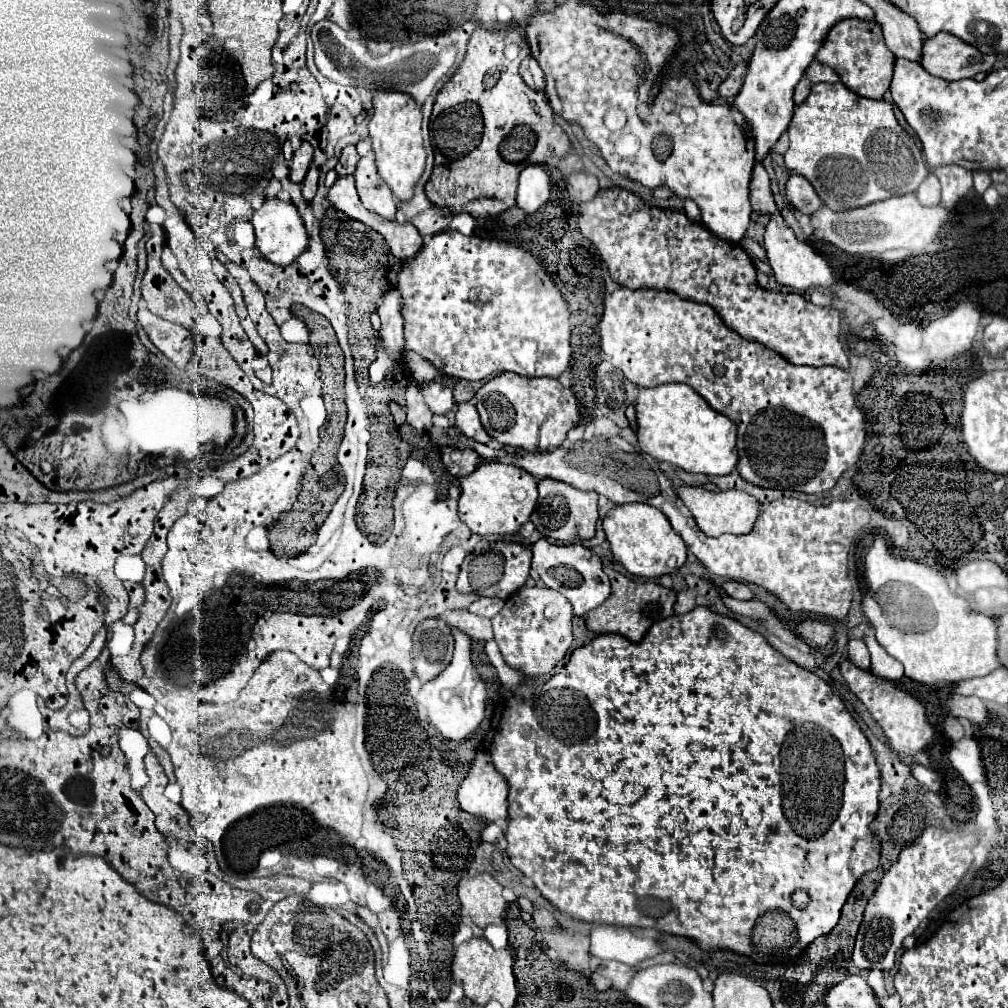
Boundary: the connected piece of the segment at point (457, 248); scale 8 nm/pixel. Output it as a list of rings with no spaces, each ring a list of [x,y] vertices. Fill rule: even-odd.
[[[442,231],[442,233],[436,233],[432,235],[424,245],[422,249],[414,255],[414,259],[410,259],[406,263],[406,267],[402,269],[400,277],[398,277],[398,289],[402,293],[402,299],[404,299],[404,341],[408,345],[410,351],[416,351],[418,355],[422,355],[424,359],[428,359],[430,363],[434,363],[436,369],[448,373],[448,375],[454,375],[454,377],[460,377],[460,379],[468,379],[468,381],[480,381],[480,379],[486,379],[494,373],[502,373],[502,371],[514,371],[518,375],[524,375],[524,377],[560,377],[562,371],[570,365],[572,361],[572,349],[570,349],[570,323],[568,323],[568,307],[566,307],[566,301],[562,299],[560,291],[556,289],[556,285],[552,283],[552,279],[546,275],[546,271],[540,267],[540,263],[524,249],[520,247],[514,247],[514,245],[508,245],[508,243],[502,243],[502,241],[492,241],[492,239],[480,239],[476,235],[472,237],[464,237],[462,233],[458,231]],[[524,341],[532,343],[536,351],[526,351],[522,345]]]

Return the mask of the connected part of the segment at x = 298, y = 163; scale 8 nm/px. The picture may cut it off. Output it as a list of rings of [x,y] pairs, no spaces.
[[[302,141],[302,145],[294,151],[294,157],[292,157],[292,163],[290,163],[290,181],[302,183],[310,163],[312,163],[312,145]]]

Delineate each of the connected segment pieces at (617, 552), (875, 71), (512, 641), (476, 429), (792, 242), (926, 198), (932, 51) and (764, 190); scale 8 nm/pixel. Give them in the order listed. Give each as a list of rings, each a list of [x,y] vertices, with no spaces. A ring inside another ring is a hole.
[[[616,505],[606,513],[602,527],[614,559],[632,575],[656,579],[664,573],[672,573],[686,561],[686,543],[682,541],[682,537],[678,537],[678,533],[674,533],[670,521],[652,505]]]
[[[842,19],[838,21],[824,39],[816,59],[820,63],[830,65],[842,79],[842,83],[868,99],[882,99],[888,91],[892,81],[892,67],[894,67],[894,53],[884,43],[882,27],[876,21],[862,21],[862,19]]]
[[[522,587],[512,597],[506,599],[506,605],[498,615],[492,617],[494,641],[500,647],[504,661],[522,671],[526,681],[550,673],[554,665],[566,655],[572,645],[572,605],[558,591],[548,587]],[[546,607],[558,607],[558,615],[548,619],[544,615]]]
[[[464,401],[464,403],[456,405],[456,429],[464,437],[468,437],[472,441],[478,441],[478,443],[490,443],[492,441],[486,435],[486,431],[482,429],[478,411],[476,411],[476,407],[470,401]]]
[[[778,213],[778,217],[772,217],[770,223],[766,225],[764,249],[766,249],[766,255],[768,255],[768,265],[772,267],[772,273],[774,273],[776,281],[780,285],[804,291],[812,285],[814,287],[830,287],[834,283],[834,277],[832,277],[828,263],[818,253],[814,253],[810,245],[796,239],[794,231],[784,223],[780,213]]]
[[[930,175],[916,191],[916,197],[922,205],[938,205],[940,203],[940,181],[936,179],[936,175]]]
[[[938,33],[936,37],[924,41],[920,63],[928,73],[940,79],[958,81],[974,77],[978,73],[990,73],[996,63],[996,55],[984,55],[974,45],[962,43],[950,33]]]
[[[756,163],[751,174],[750,203],[752,203],[752,207],[754,207],[756,211],[768,211],[770,215],[778,213],[776,203],[774,203],[772,193],[770,193],[768,173],[764,171],[762,163]]]

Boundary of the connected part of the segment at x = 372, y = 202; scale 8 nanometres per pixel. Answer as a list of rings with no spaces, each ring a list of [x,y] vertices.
[[[364,139],[356,145],[360,161],[354,171],[354,179],[358,185],[358,195],[360,201],[364,203],[366,209],[378,213],[384,219],[394,219],[396,215],[396,203],[394,195],[388,189],[388,185],[378,177],[376,165],[374,165],[374,153],[370,147],[370,139]]]

